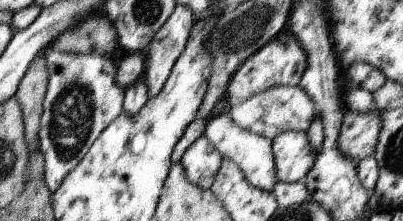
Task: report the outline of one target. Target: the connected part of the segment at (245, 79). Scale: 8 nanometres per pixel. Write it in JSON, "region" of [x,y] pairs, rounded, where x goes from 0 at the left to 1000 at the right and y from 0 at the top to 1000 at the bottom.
{"region":[[[722,140],[690,149],[583,317],[563,389],[558,480],[573,493],[573,480],[600,471],[620,439],[660,416],[677,389],[742,389],[762,312],[762,281],[759,231],[732,158]]]}

